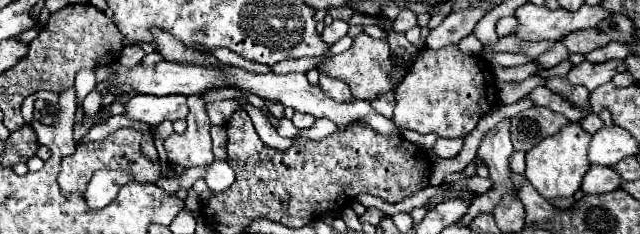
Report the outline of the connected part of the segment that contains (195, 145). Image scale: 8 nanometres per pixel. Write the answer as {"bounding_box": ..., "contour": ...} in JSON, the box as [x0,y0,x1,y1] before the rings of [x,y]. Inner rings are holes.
{"bounding_box":[165,95,213,167],"contour":[[[191,95],[187,97],[187,131],[177,135],[173,133],[173,139],[165,139],[165,151],[167,159],[171,163],[177,163],[181,167],[205,167],[213,163],[211,153],[211,121],[205,109],[203,95]]]}

